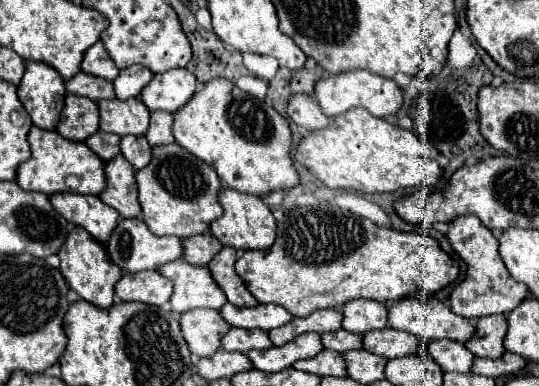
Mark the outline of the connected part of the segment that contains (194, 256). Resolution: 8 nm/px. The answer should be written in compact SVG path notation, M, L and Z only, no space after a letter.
M205 231L203 235L195 235L191 239L183 239L181 243L183 259L191 265L207 265L223 247L219 239L215 239L215 235L211 235L209 231Z

